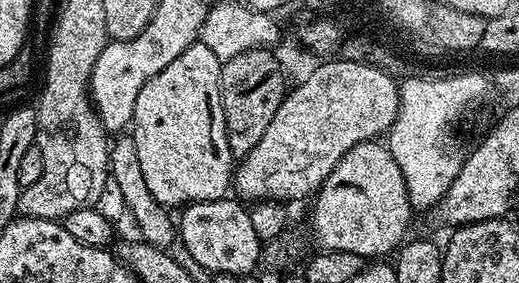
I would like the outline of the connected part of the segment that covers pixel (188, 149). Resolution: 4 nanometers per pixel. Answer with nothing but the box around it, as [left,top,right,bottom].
[130,39,234,207]

